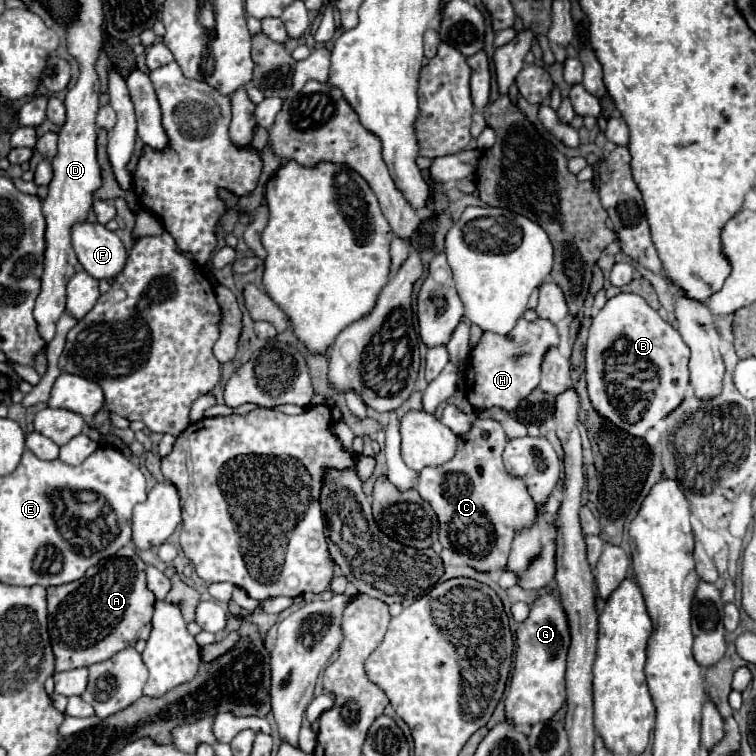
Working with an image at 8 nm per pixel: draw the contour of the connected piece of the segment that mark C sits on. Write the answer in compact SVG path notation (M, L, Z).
M476 419L472 429L466 435L458 437L458 449L450 461L438 467L424 467L420 471L418 493L436 511L436 517L440 523L442 547L468 555L466 563L476 571L504 571L514 535L518 535L518 531L526 527L532 527L538 521L538 507L534 499L530 499L530 493L526 491L526 483L522 483L522 479L512 477L506 471L506 465L502 461L506 441L508 437L502 431L502 425L498 421Z

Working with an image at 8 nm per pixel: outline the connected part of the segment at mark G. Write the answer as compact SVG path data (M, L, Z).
M556 593L538 597L524 623L516 629L516 659L510 681L510 691L504 701L506 717L518 725L534 725L548 721L566 701L566 653L570 645L568 621Z

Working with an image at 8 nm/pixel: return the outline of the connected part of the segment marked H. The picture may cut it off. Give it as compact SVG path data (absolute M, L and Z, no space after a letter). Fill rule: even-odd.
M520 317L516 327L508 335L484 333L478 345L472 349L466 369L466 377L472 383L472 391L466 391L470 405L476 411L490 407L514 411L518 403L538 387L542 355L550 345L558 345L558 341L560 337L554 323L546 319L536 319L534 323L528 323L524 317Z

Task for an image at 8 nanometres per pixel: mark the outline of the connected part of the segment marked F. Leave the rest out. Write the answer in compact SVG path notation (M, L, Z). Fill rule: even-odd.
M100 223L74 225L72 247L84 271L94 279L114 279L128 259L120 237Z

